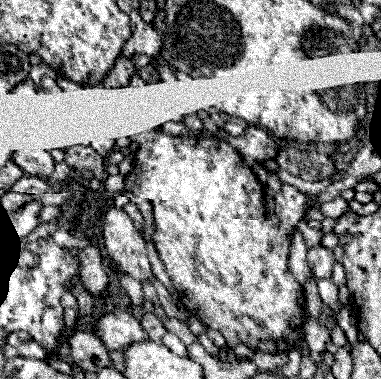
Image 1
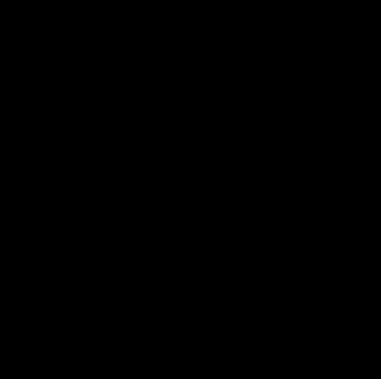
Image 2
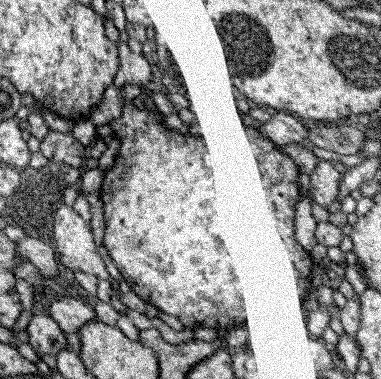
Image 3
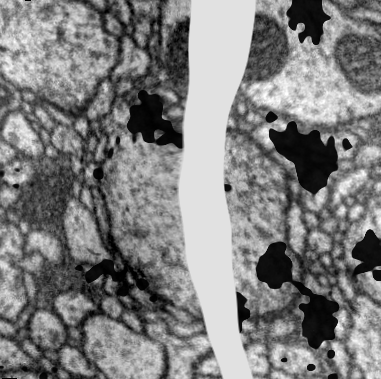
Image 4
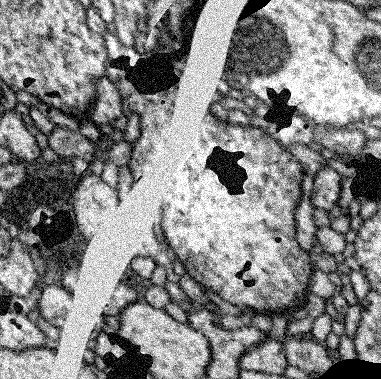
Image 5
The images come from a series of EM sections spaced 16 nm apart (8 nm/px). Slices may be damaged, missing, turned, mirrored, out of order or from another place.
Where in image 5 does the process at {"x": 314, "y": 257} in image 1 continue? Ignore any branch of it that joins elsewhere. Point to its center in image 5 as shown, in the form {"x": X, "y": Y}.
{"x": 334, "y": 242}

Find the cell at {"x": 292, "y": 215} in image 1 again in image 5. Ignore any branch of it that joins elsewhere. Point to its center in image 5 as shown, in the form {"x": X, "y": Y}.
{"x": 328, "y": 182}

